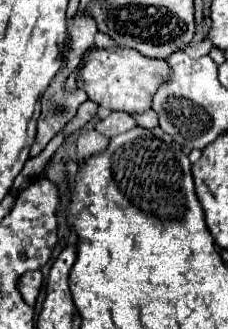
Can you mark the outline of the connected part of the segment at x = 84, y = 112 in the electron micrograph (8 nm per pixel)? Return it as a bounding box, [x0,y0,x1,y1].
[61,101,97,139]

